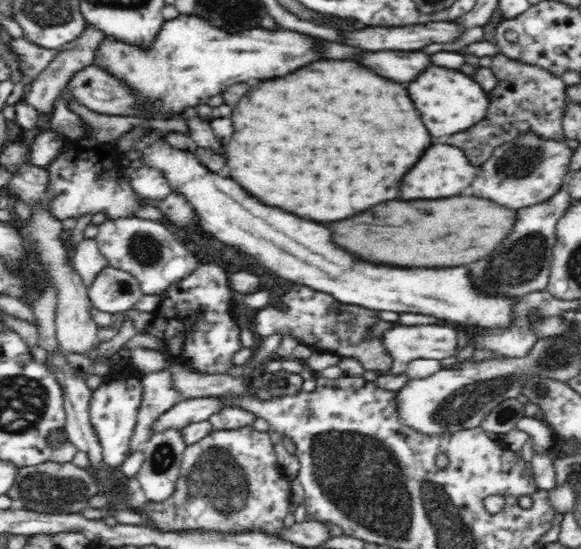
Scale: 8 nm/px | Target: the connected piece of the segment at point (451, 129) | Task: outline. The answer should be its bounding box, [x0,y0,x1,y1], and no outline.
[408,64,490,136]

